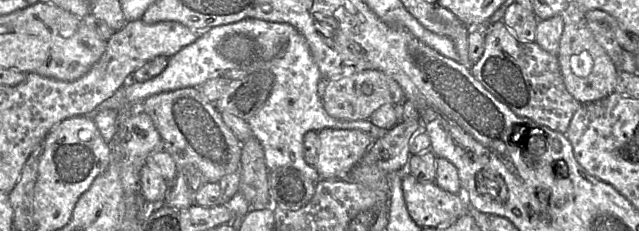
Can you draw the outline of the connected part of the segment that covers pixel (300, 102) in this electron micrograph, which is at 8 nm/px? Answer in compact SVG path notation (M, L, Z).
M245 19L245 20L235 22L235 23L216 26L216 27L213 27L211 29L208 29L204 34L202 34L202 36L199 36L199 38L195 42L193 42L192 44L182 48L179 52L177 52L173 56L169 57L168 59L169 60L168 60L167 67L158 76L156 76L156 77L154 77L154 78L152 78L148 81L145 81L145 82L128 81L126 84L121 86L110 98L106 99L100 105L98 105L97 108L91 114L81 115L81 116L93 116L100 111L109 110L109 109L115 110L117 112L121 111L123 108L138 108L139 109L140 106L142 105L143 101L145 99L147 99L148 97L152 96L152 95L156 95L156 94L160 94L160 93L164 93L164 92L175 91L175 90L178 90L178 89L183 89L183 88L188 88L188 87L198 88L203 83L205 83L206 81L217 78L217 77L228 78L228 79L231 79L231 80L238 80L238 79L241 79L241 78L243 78L243 77L245 77L249 74L252 74L252 73L255 73L255 72L258 72L258 71L267 70L267 71L269 71L273 74L274 79L275 79L275 84L274 84L274 88L273 88L271 95L269 96L269 98L267 99L265 104L262 106L262 108L253 117L251 117L247 121L250 128L251 128L252 135L260 142L260 144L262 145L262 147L264 149L265 163L266 163L267 169L269 171L275 170L275 169L280 168L280 167L290 167L290 168L294 168L294 169L298 170L299 172L302 173L302 175L304 177L308 178L309 180L311 180L313 182L319 181L320 177L319 177L319 174L318 174L316 168L314 166L306 163L306 161L304 159L304 147L303 147L304 135L308 131L319 132L320 130L326 129L326 128L339 128L339 129L341 129L342 123L356 123L357 122L357 120L347 121L347 120L335 119L335 118L329 116L326 113L326 111L323 108L321 98L319 97L318 92L317 92L318 82L321 79L321 74L319 72L318 66L313 59L313 56L310 52L309 46L308 46L305 38L290 24L268 22L268 21L263 21L263 20L259 20L259 19Z

